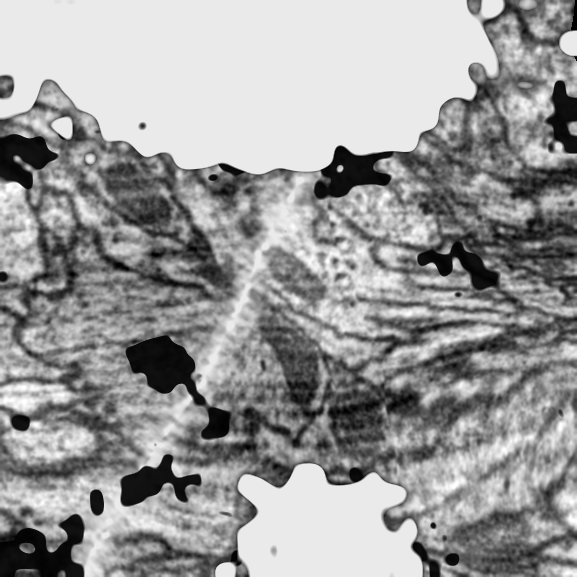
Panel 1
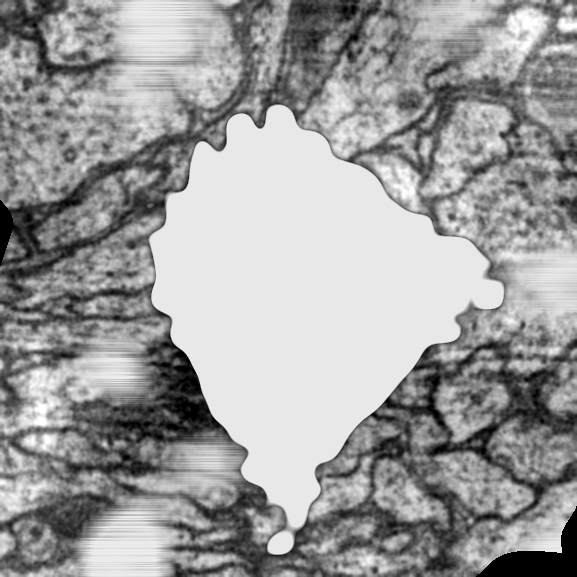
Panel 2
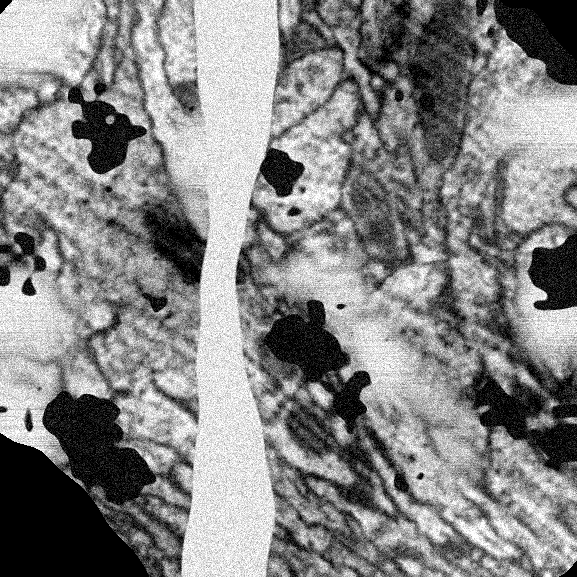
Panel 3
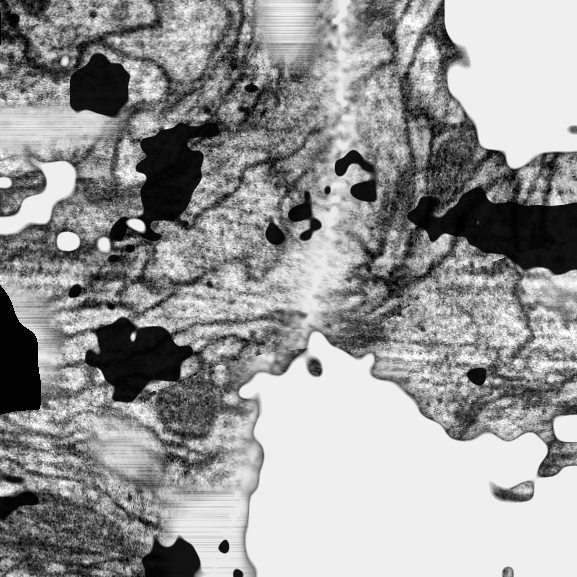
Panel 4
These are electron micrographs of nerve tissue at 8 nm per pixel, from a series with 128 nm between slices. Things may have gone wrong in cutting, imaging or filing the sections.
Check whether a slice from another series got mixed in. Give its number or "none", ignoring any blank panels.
none

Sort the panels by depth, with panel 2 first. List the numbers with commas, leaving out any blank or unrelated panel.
2, 3, 4, 1

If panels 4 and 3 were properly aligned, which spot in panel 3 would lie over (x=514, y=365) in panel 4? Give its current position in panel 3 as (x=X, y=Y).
(x=20, y=163)

